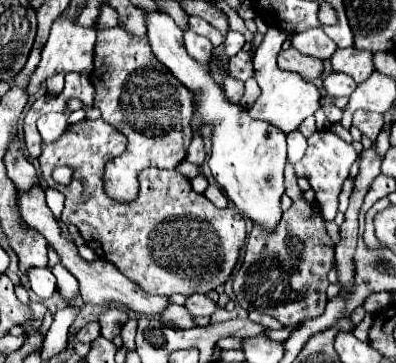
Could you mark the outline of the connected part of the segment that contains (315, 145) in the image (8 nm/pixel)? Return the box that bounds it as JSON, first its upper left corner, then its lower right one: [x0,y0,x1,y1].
[294,130,356,220]

